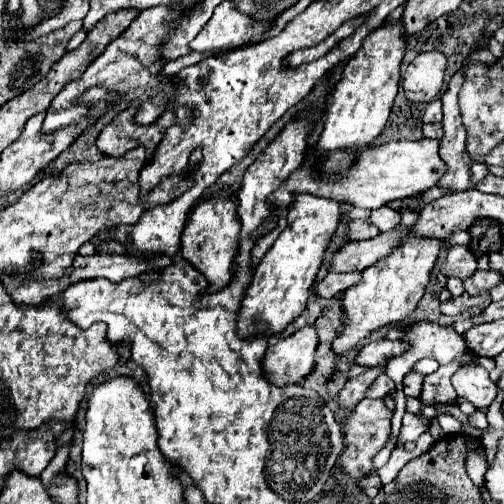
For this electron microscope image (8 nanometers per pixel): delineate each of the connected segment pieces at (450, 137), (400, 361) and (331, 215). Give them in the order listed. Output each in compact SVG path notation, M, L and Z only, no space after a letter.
M457 72L451 82L449 82L449 88L447 92L443 94L441 102L443 102L443 138L441 138L441 144L439 144L439 154L443 158L443 162L449 166L449 172L439 180L439 188L443 190L451 190L451 192L459 192L459 190L469 190L469 188L475 188L477 182L481 182L489 172L487 172L487 166L485 164L479 164L479 162L473 162L471 156L467 154L465 150L465 126L461 122L461 114L459 114L459 104L457 104L457 94L461 90L461 84L463 84L463 74Z
M413 322L409 328L407 328L407 342L411 342L411 348L409 352L389 360L387 364L387 374L395 380L397 384L397 410L395 410L392 420L391 429L392 435L395 440L399 437L399 426L401 426L401 416L405 414L405 398L401 396L401 382L403 382L403 376L411 370L411 366L417 362L417 360L423 360L423 358L433 358L437 360L441 366L445 364L459 364L461 368L473 368L473 366L481 366L481 368L487 368L487 372L491 372L495 368L495 360L493 358L487 358L487 356L477 356L473 354L467 344L465 344L465 338L463 336L457 336L457 332L453 330L453 326L439 326L439 324L433 324L433 322Z
M311 194L295 196L287 212L287 228L261 258L259 266L255 268L253 282L245 292L239 316L239 334L243 338L251 338L257 334L277 334L303 312L323 256L339 226L341 206L343 202L339 200L319 198Z

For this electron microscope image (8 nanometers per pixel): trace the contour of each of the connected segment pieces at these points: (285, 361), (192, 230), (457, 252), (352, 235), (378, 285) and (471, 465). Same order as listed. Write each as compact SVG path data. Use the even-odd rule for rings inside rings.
M305 326L297 330L295 334L281 338L275 346L267 348L267 354L263 358L263 372L273 384L295 384L303 380L315 366L315 352L319 346L319 336L315 326Z
M223 188L215 196L199 202L193 208L181 236L181 254L209 280L209 292L217 292L225 288L225 284L229 284L231 264L237 254L237 242L239 242L239 220L235 212L235 198L229 188Z
M451 246L447 250L445 264L441 266L441 272L447 278L453 276L453 278L467 280L469 276L473 276L475 270L477 270L477 256L467 246Z
M351 220L349 222L349 240L365 240L379 236L379 228L367 220Z
M411 238L411 240L405 240L401 248L393 250L383 260L363 270L363 282L349 288L343 298L343 314L345 314L343 330L331 342L331 352L335 356L345 356L361 340L369 338L373 332L387 326L389 320L395 320L397 324L401 324L411 318L413 310L417 308L417 302L423 298L425 286L431 280L431 270L437 260L439 246L441 246L439 240Z
M471 452L467 456L467 472L471 476L471 480L475 482L475 486L481 486L483 484L483 476L485 476L485 470L487 470L487 460L481 452Z

